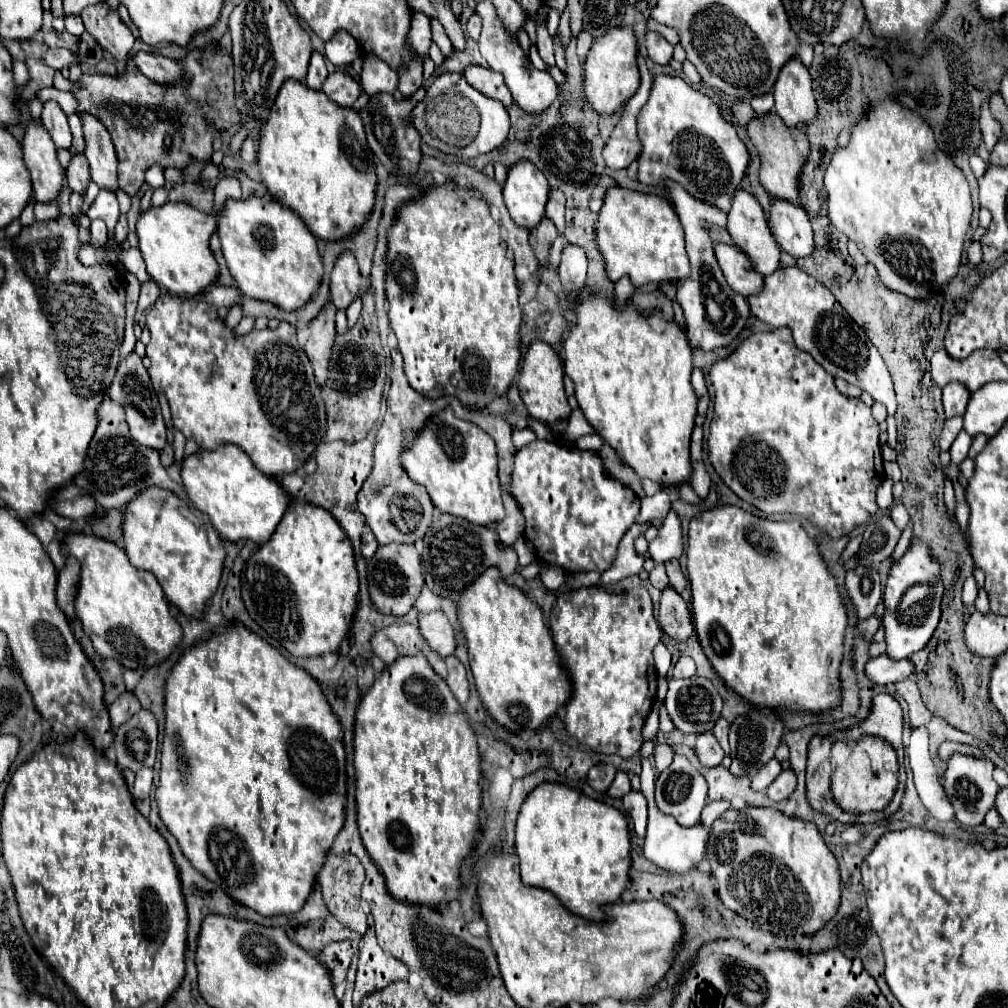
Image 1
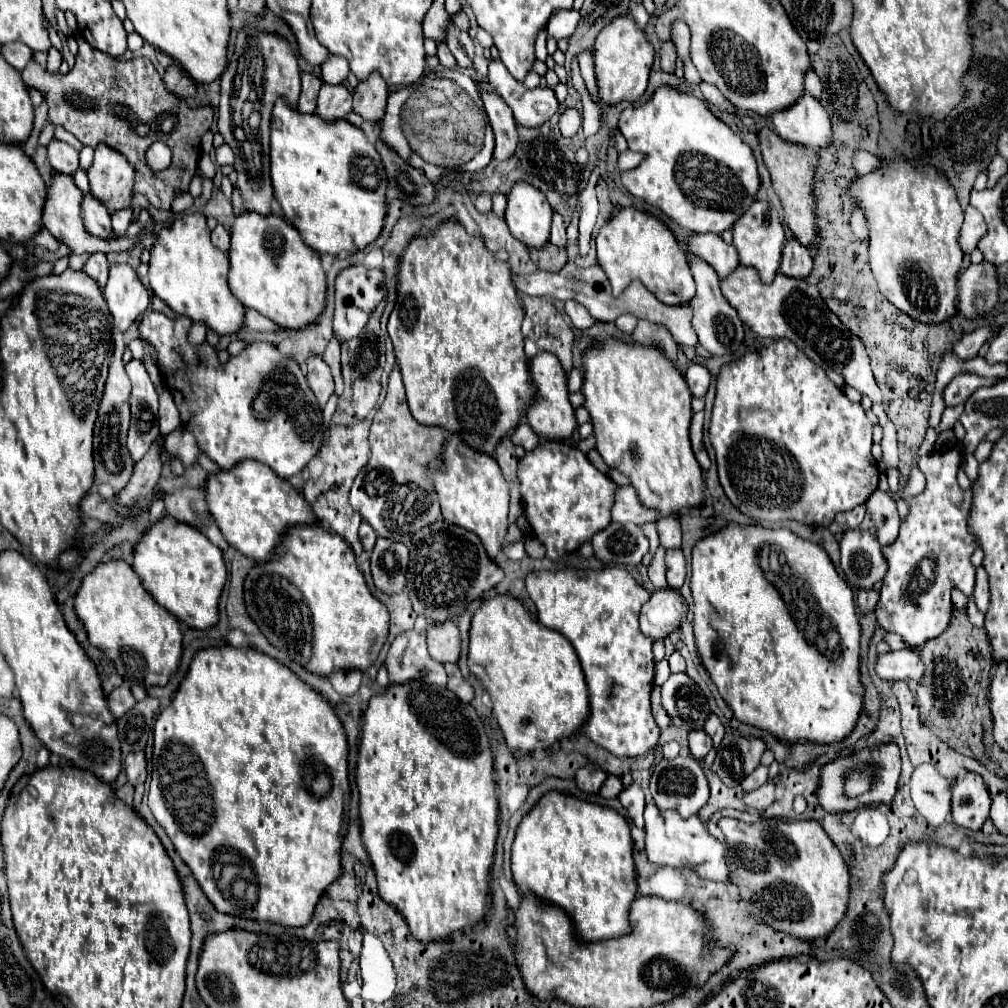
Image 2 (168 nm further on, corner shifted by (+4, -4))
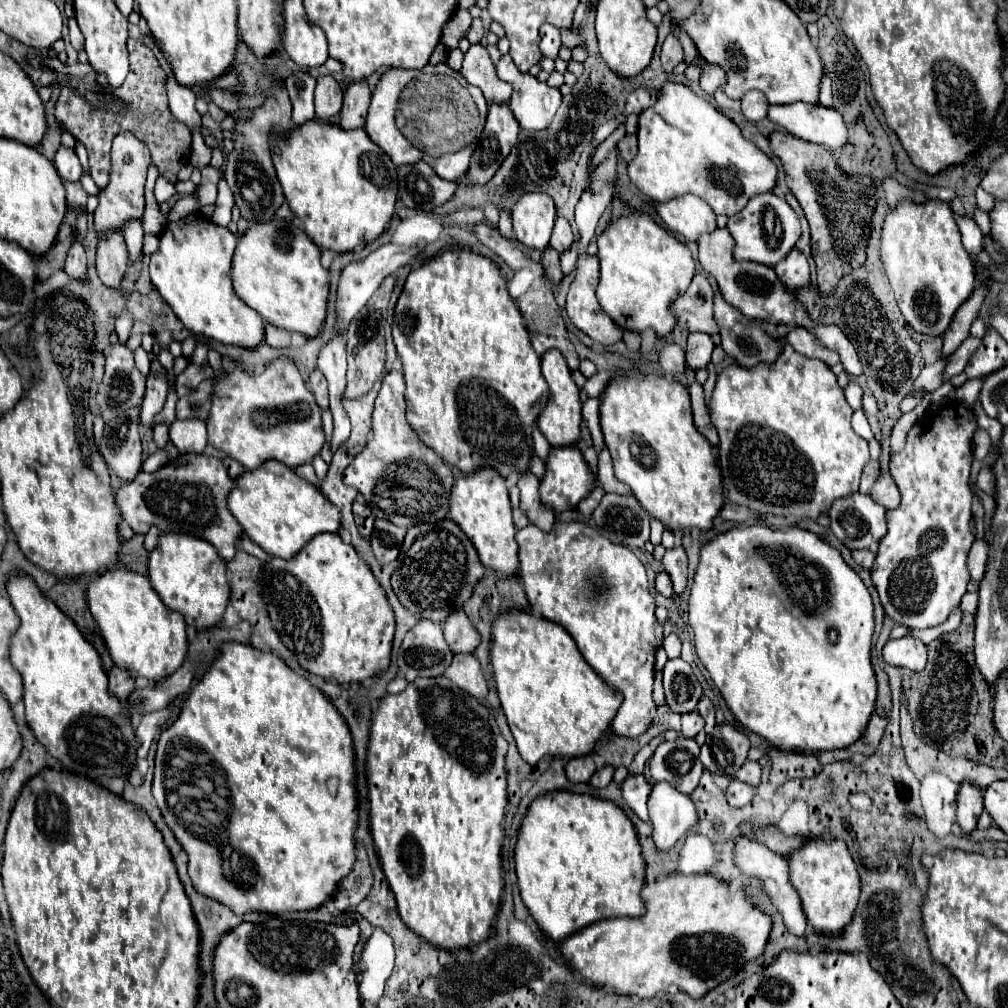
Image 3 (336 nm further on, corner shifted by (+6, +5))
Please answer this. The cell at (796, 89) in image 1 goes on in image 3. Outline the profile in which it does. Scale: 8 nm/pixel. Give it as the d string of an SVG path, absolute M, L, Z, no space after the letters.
M795 102L789 106L769 106L767 118L789 134L807 142L821 144L829 150L839 150L847 144L849 132L837 110Z

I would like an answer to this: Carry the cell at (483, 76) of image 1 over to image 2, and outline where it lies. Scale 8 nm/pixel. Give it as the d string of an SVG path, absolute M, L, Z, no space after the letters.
M481 93L483 107L489 115L489 123L495 133L495 153L493 157L497 161L503 161L513 155L519 135L517 135L517 123L513 119L511 109L507 109L507 103L497 93Z

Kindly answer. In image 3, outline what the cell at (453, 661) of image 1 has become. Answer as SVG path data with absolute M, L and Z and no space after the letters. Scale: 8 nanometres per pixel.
M455 654L451 666L445 670L445 676L477 700L487 696L487 680L473 654Z

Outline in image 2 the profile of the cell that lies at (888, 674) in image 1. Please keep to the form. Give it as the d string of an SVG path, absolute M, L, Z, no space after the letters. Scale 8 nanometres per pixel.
M911 649L903 651L889 651L877 657L875 671L885 681L899 681L899 679L919 679L923 675L923 661Z

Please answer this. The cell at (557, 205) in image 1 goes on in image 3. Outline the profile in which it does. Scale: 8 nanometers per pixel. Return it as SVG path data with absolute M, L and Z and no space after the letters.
M559 216L557 222L555 222L555 228L553 228L551 248L555 248L559 254L563 254L563 252L567 252L571 248L573 242L575 242L575 238L573 238L573 232L571 232L569 222L563 216Z

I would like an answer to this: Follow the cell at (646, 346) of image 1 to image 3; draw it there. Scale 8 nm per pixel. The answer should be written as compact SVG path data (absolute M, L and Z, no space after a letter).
M619 374L601 396L601 428L615 474L667 530L709 530L723 508L723 482L711 444L693 424L685 386L657 374Z

